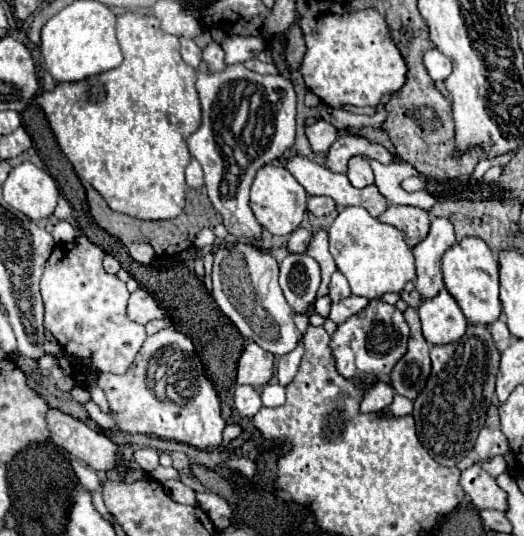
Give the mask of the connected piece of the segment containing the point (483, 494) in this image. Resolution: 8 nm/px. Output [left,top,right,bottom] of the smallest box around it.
[460,464,508,510]

